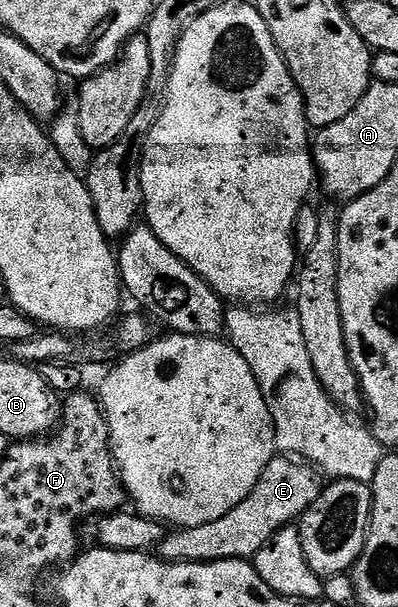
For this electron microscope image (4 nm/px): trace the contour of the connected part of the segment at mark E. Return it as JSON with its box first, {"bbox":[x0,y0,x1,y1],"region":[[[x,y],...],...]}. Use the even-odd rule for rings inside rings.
{"bbox":[157,456,321,562],"region":[[[276,456],[261,472],[261,480],[233,508],[233,512],[225,512],[221,520],[213,520],[213,524],[185,526],[164,533],[163,541],[157,547],[158,557],[165,562],[216,562],[230,558],[254,559],[255,553],[269,539],[302,518],[303,513],[315,503],[321,493],[320,475],[310,465],[291,456]]]}

